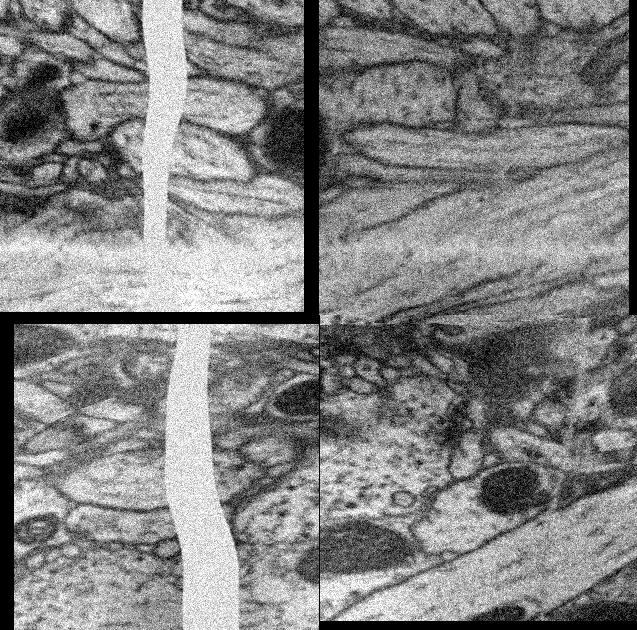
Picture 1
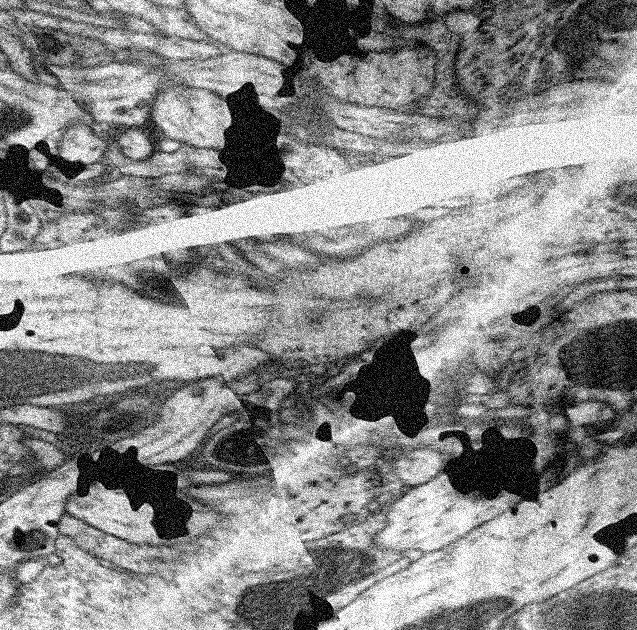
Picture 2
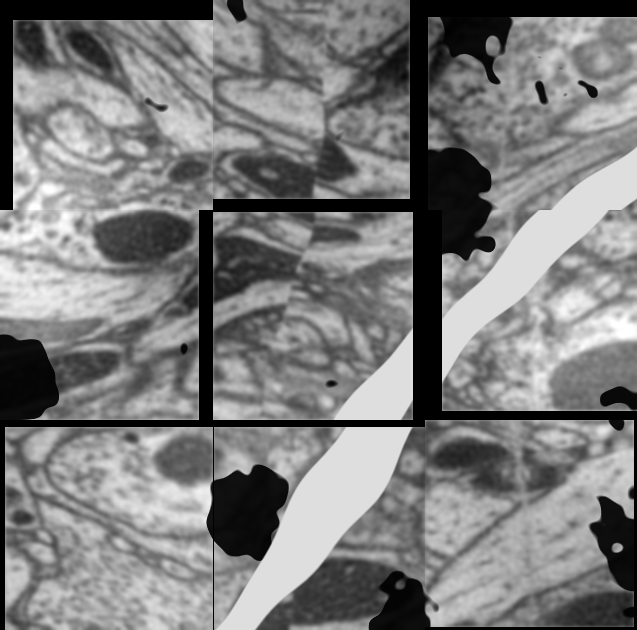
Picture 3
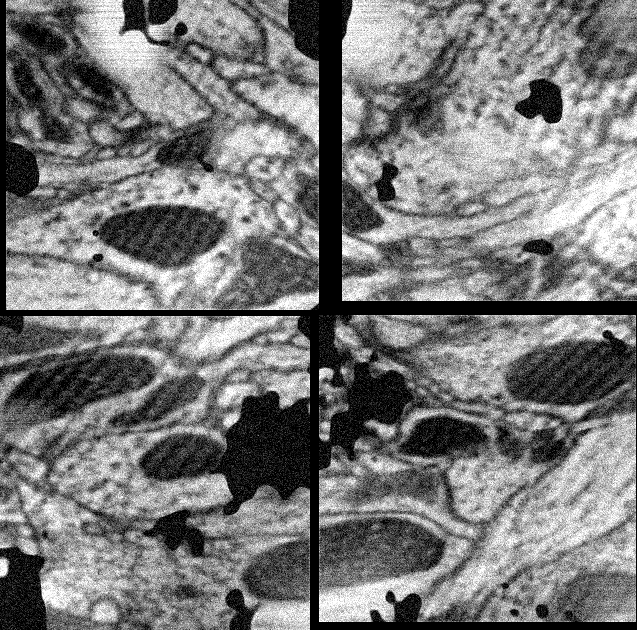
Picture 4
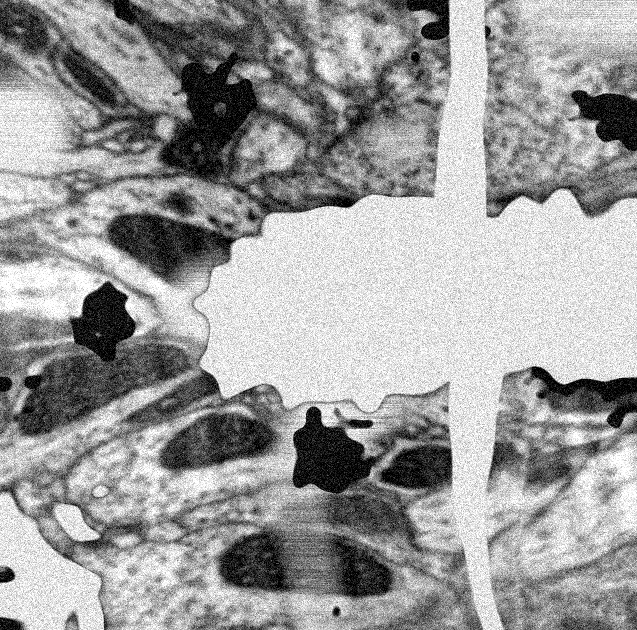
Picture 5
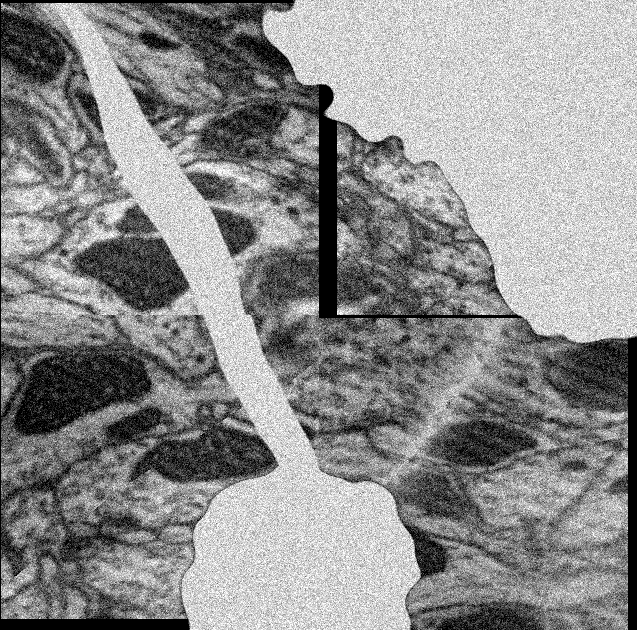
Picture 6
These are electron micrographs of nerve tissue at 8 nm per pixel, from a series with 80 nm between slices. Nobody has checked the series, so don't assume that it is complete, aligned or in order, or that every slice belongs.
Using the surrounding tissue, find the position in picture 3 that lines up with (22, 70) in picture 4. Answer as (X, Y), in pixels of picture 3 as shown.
(32, 38)

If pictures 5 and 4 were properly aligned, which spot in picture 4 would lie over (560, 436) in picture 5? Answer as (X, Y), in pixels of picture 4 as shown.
(521, 421)

